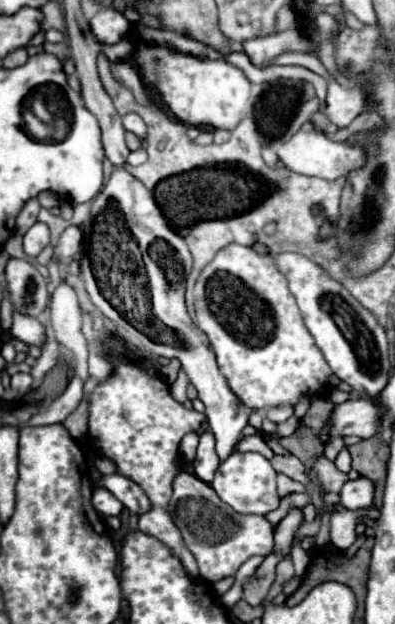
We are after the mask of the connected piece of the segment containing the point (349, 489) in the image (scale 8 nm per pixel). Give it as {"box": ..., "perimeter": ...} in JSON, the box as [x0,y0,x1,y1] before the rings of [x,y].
{"box":[340,481,374,509],"perimeter":[[[346,481],[340,489],[340,505],[346,509],[372,507],[374,485],[370,481]]]}

